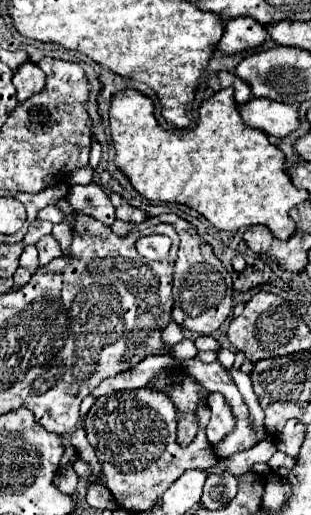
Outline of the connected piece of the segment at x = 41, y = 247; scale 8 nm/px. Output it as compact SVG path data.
M44 235L44 239L40 239L36 243L36 249L38 249L38 255L40 255L40 265L46 265L50 263L54 257L60 257L60 243L52 237L52 235Z

